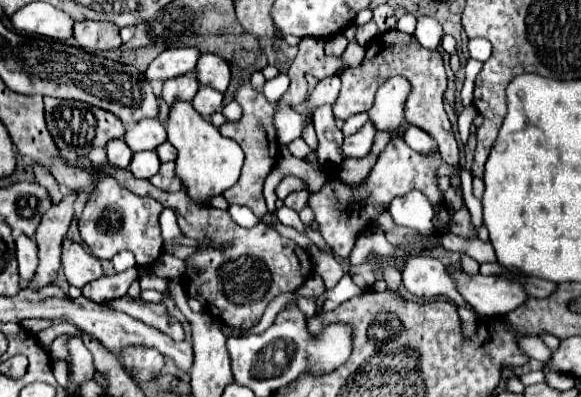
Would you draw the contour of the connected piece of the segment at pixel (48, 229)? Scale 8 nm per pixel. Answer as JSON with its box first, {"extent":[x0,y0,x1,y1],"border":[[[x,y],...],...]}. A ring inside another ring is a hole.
{"extent":[22,194,78,290],"border":[[[66,194],[58,204],[52,204],[52,208],[44,214],[34,240],[38,244],[38,256],[40,256],[40,264],[36,270],[36,276],[32,280],[32,284],[22,282],[24,288],[32,288],[38,290],[42,286],[48,286],[56,280],[56,274],[60,270],[60,250],[62,250],[62,242],[64,236],[68,232],[70,222],[74,220],[74,202],[76,202],[78,194]]]}

